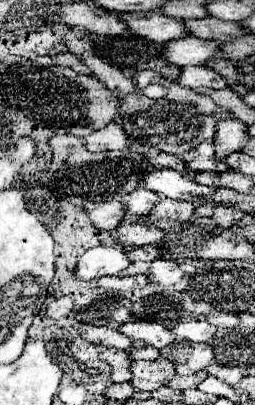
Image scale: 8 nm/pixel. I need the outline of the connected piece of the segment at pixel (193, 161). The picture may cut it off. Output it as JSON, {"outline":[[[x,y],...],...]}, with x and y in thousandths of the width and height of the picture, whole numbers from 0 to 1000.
{"outline":[[[835,348],[780,353],[765,368],[749,368],[741,378],[725,378],[718,398],[757,422],[898,422],[890,407],[882,407],[882,398],[851,393],[851,383],[843,383],[843,353]]]}

